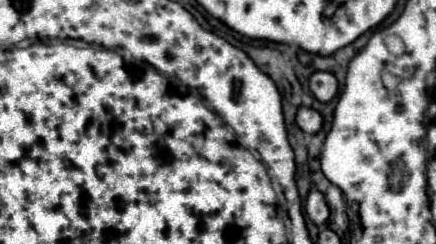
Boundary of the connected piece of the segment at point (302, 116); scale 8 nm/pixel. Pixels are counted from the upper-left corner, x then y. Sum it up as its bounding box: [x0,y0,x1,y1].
[297,108,323,134]

